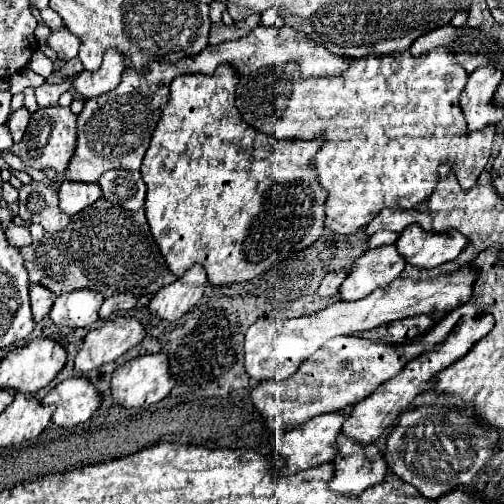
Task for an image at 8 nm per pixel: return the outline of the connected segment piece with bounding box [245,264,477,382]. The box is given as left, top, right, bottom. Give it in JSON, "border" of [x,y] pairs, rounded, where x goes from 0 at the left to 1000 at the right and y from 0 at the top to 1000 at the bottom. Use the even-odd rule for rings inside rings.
{"border":[[[919,524],[903,544],[875,544],[851,556],[812,556],[788,552],[768,571],[744,575],[720,595],[708,599],[665,599],[661,607],[597,631],[530,631],[518,627],[486,659],[486,730],[502,758],[518,754],[565,754],[581,746],[593,722],[633,694],[649,675],[665,667],[692,667],[700,659],[740,655],[756,643],[780,635],[812,631],[819,623],[851,623],[863,639],[875,627],[899,619],[907,607],[919,607],[938,583],[938,560],[946,556],[946,536],[938,524]]]}

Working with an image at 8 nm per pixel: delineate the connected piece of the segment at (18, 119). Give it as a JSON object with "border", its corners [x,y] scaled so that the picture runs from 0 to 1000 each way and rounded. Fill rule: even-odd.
{"border":[[[50,210],[22,226],[22,234],[14,242],[14,254],[18,254],[22,270],[26,270],[26,282],[42,282],[42,274],[50,266],[50,254],[58,246],[58,234],[62,234],[62,226],[58,226],[58,218]]]}

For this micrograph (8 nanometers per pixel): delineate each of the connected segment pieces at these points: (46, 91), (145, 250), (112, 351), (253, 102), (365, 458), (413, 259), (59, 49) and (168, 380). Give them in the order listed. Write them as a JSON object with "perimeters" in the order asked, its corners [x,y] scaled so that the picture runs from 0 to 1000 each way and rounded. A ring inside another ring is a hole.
{"perimeters":[[[[121,163],[121,167],[85,167],[85,171],[77,171],[77,175],[69,175],[69,190],[73,190],[73,206],[81,210],[81,214],[89,214],[89,210],[109,210],[113,206],[113,198],[117,198],[117,190],[125,187],[125,183],[133,183],[133,179],[141,179],[145,171],[137,167],[137,163]]],[[[208,393],[149,425],[129,456],[89,460],[77,480],[42,492],[58,560],[97,571],[105,583],[181,571],[204,579],[208,591],[228,579],[260,579],[264,587],[300,587],[319,567],[339,563],[351,548],[327,528],[315,488],[296,460],[284,417],[256,421],[224,413]]],[[[232,627],[169,667],[165,687],[149,710],[149,734],[157,742],[173,742],[208,718],[224,718],[272,687],[284,671],[288,659],[276,635]]],[[[867,95],[867,99],[851,99],[851,103],[835,107],[831,115],[823,115],[815,107],[815,99],[804,99],[804,103],[788,99],[788,103],[772,103],[772,107],[756,107],[756,111],[708,115],[708,119],[700,119],[700,127],[685,143],[677,143],[669,151],[645,151],[645,155],[597,155],[593,139],[585,139],[581,131],[573,131],[573,139],[569,135],[562,135],[562,139],[558,135],[518,135],[518,139],[494,147],[494,151],[478,151],[478,159],[470,167],[470,214],[482,230],[482,238],[494,242],[494,250],[502,250],[502,254],[510,254],[526,266],[550,270],[558,278],[569,278],[569,274],[617,278],[621,270],[629,270],[637,262],[637,254],[645,258],[645,282],[641,282],[637,298],[625,310],[625,337],[633,345],[633,361],[653,381],[653,393],[645,401],[645,421],[649,421],[645,440],[649,440],[649,452],[669,460],[669,464],[696,464],[696,460],[708,460],[712,452],[724,452],[752,425],[752,417],[760,417],[760,413],[776,413],[776,409],[819,413],[819,409],[831,409],[835,401],[843,401],[855,389],[855,381],[863,377],[867,329],[871,325],[883,325],[883,321],[899,325],[907,357],[921,377],[929,377],[946,365],[950,345],[958,341],[970,310],[974,310],[982,250],[962,250],[962,258],[946,258],[946,262],[927,270],[927,242],[923,242],[923,230],[911,214],[911,190],[915,190],[915,179],[923,175],[927,155],[931,155],[931,147],[899,115],[895,99]]],[[[673,861],[669,881],[665,944],[653,956],[653,972],[700,984],[764,948],[768,921],[744,881],[716,885],[712,877],[700,877],[700,869],[685,869],[685,861]]],[[[808,448],[788,476],[788,492],[808,524],[827,532],[863,532],[895,520],[923,488],[927,472],[907,464],[907,456],[891,456],[891,464],[859,464],[835,448]]],[[[129,52],[125,56],[117,56],[117,60],[105,60],[97,71],[93,71],[93,87],[117,107],[117,115],[121,119],[141,119],[141,115],[149,115],[153,111],[153,103],[157,103],[157,91],[161,91],[161,83],[157,83],[157,75],[149,71],[149,67],[141,67]]],[[[308,698],[308,702],[272,706],[272,710],[248,718],[244,726],[236,726],[228,734],[220,774],[224,774],[228,802],[248,806],[248,810],[280,810],[280,806],[312,802],[315,794],[323,794],[335,782],[335,774],[343,774],[343,742],[335,734],[335,702]]]]}

